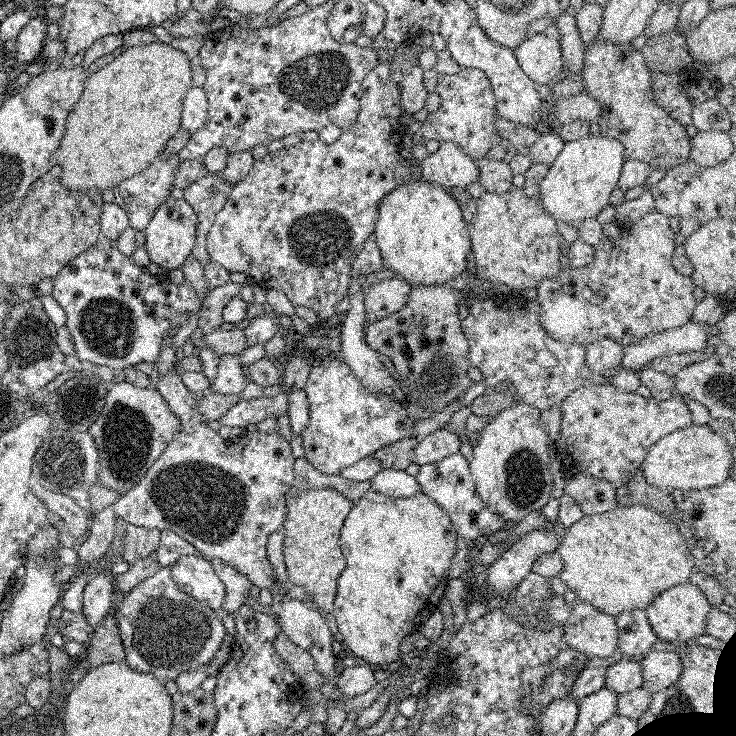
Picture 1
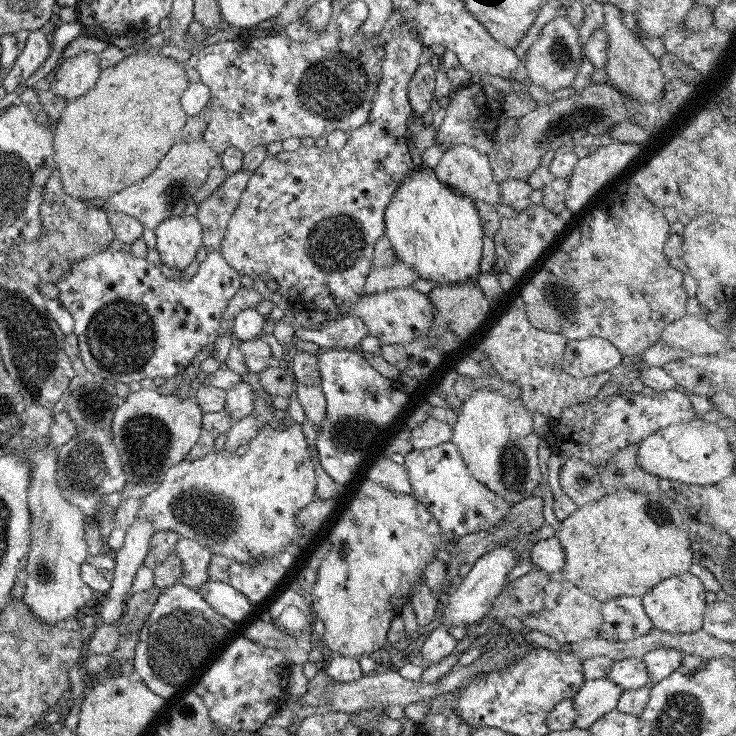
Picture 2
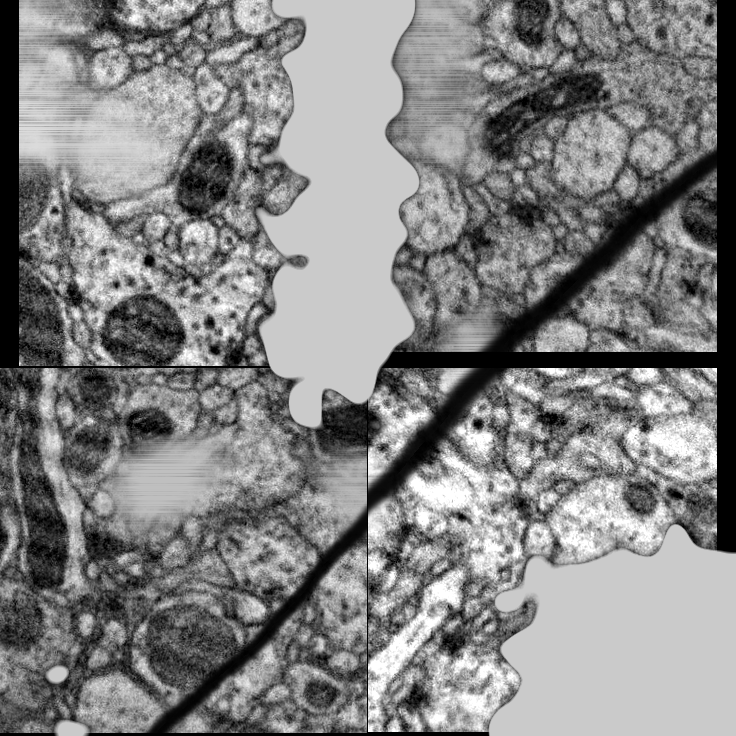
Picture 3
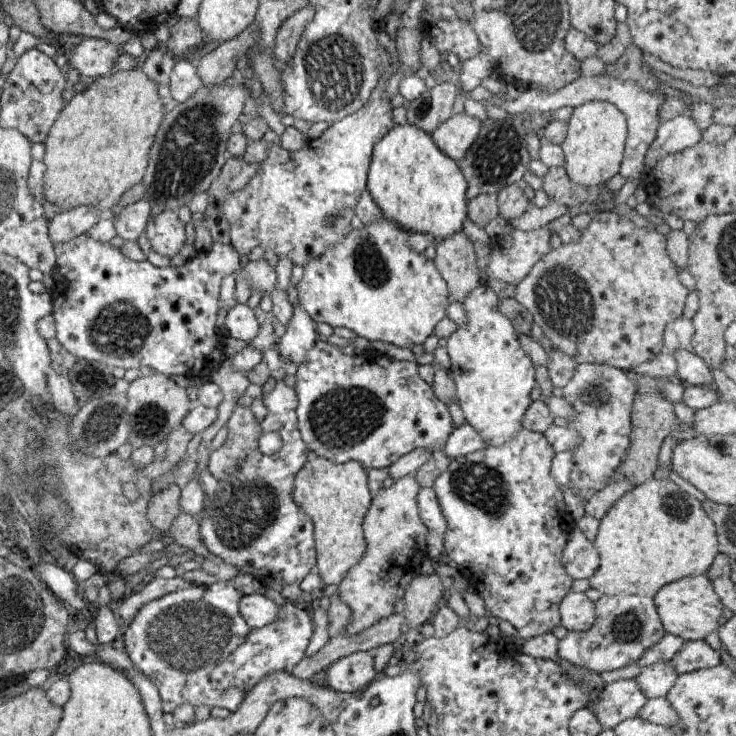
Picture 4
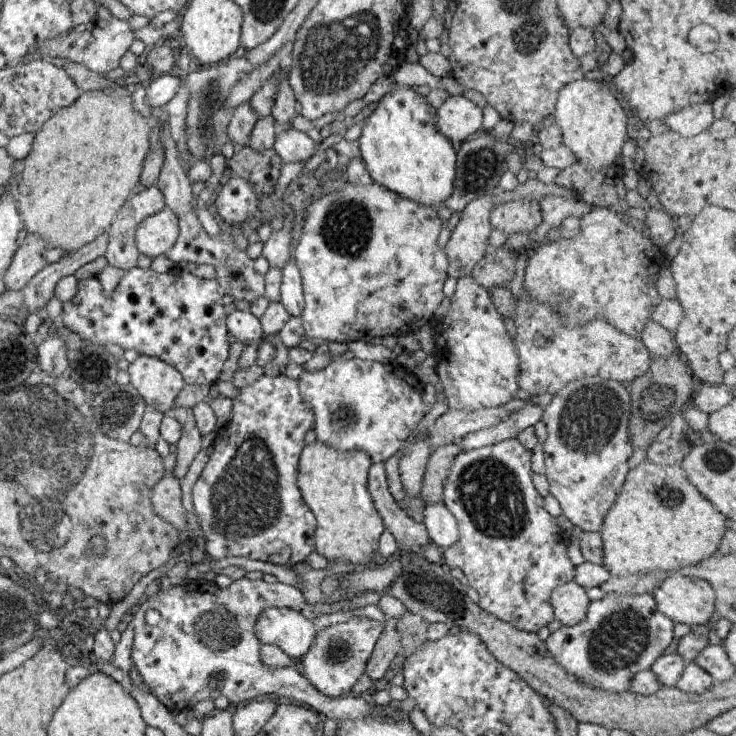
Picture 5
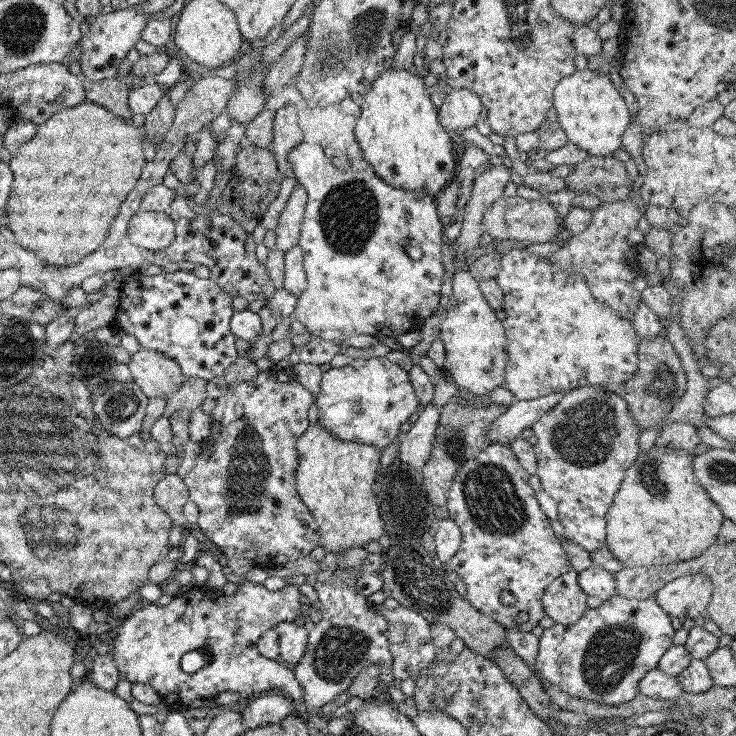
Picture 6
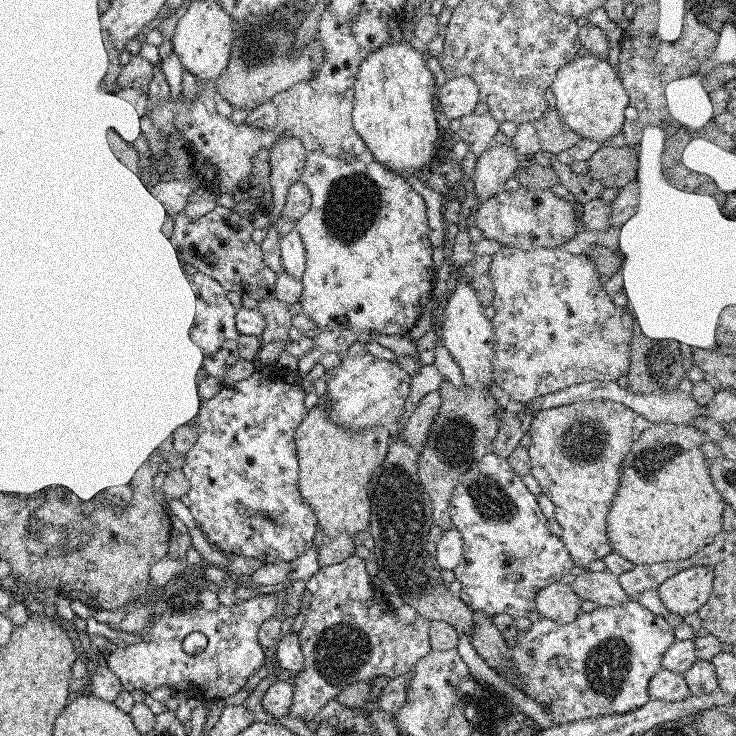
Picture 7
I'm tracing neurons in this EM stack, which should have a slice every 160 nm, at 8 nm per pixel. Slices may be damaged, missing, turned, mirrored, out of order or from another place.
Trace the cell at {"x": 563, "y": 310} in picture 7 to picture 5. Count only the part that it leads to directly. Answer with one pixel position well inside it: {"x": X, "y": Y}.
{"x": 552, "y": 354}

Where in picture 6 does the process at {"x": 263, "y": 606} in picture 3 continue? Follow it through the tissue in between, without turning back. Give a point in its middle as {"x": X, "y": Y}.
{"x": 293, "y": 639}

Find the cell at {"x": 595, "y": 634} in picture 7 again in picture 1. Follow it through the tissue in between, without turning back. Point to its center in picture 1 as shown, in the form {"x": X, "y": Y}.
{"x": 636, "y": 636}

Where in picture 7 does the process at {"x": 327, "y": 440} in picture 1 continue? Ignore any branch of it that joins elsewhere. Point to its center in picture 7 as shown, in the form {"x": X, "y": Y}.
{"x": 365, "y": 392}

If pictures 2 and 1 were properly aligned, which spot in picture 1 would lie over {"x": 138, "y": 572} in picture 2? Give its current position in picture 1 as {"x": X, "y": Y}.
{"x": 125, "y": 561}

